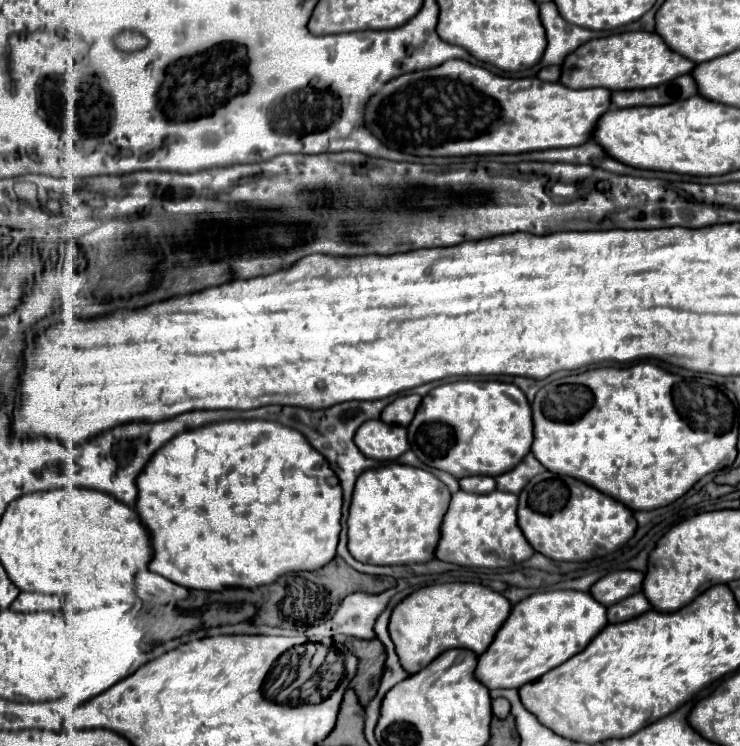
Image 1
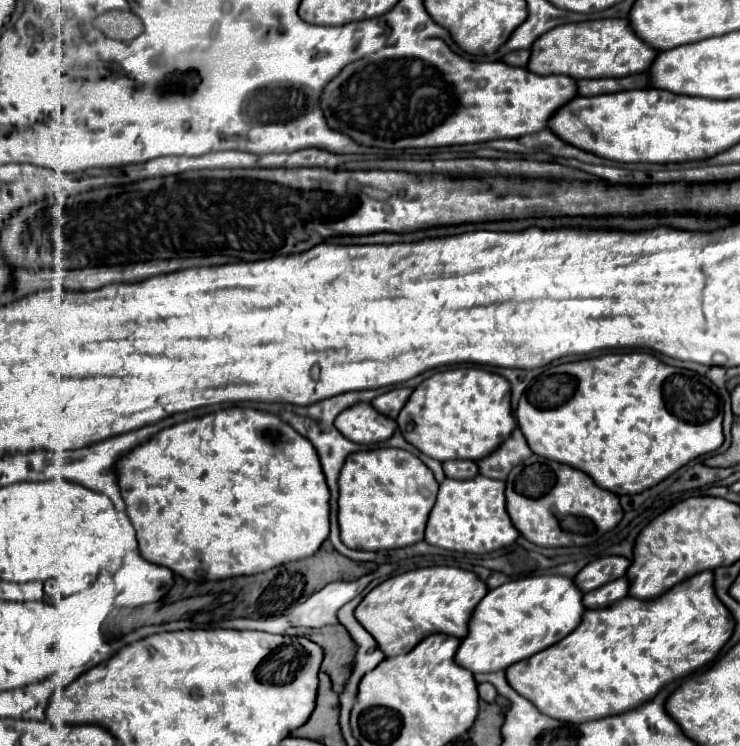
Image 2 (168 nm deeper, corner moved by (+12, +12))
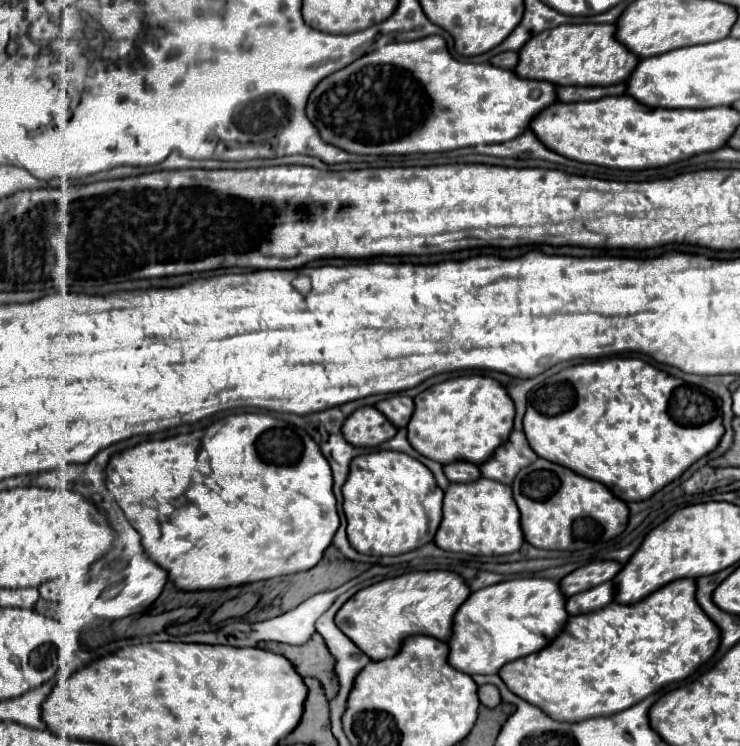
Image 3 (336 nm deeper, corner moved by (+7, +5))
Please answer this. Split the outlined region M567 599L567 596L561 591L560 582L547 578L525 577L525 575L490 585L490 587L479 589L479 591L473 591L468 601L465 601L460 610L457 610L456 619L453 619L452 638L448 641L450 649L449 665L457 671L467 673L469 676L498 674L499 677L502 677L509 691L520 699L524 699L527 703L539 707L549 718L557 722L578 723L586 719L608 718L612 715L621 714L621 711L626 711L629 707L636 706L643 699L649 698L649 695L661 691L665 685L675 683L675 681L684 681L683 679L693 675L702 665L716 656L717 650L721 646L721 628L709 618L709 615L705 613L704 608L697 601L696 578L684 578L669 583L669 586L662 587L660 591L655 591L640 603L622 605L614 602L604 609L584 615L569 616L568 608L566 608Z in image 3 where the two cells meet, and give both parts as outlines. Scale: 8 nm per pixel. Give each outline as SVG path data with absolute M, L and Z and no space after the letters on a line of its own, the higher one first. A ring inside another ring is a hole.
M525 575L473 591L453 619L449 665L469 676L493 675L506 663L545 650L568 626L567 599L560 582Z
M684 578L669 583L640 603L622 605L614 602L593 613L570 616L568 626L545 650L506 663L498 675L509 691L539 707L549 718L557 722L578 723L621 714L621 711L661 691L665 685L684 681L716 656L721 640L721 628L697 601L696 578Z

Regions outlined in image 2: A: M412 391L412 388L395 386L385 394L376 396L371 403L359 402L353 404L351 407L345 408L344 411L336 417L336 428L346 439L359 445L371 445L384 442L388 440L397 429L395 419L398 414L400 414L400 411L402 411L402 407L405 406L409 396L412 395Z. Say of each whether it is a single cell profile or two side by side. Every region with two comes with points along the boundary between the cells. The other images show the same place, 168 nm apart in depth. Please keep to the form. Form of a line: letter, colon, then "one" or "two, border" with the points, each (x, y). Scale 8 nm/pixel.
A: two, border (371, 402), (371, 405), (378, 411), (394, 420)

